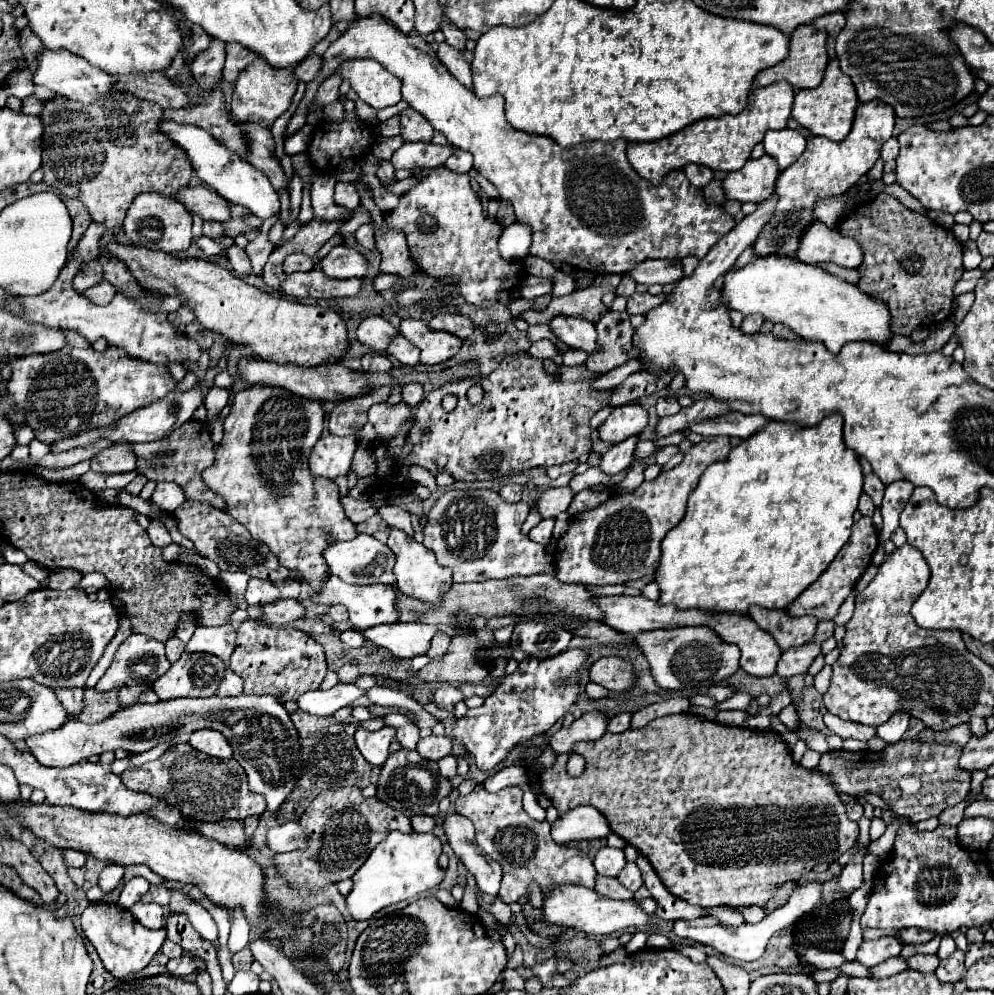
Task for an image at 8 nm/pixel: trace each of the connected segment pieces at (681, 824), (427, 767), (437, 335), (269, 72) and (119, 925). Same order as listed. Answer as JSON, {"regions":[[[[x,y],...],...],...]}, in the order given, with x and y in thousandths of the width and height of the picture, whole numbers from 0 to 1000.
{"regions":[[[[677,718],[677,720],[661,722],[643,734],[631,734],[627,738],[609,736],[609,740],[601,745],[580,746],[576,751],[576,756],[589,762],[589,766],[591,766],[589,776],[582,782],[574,782],[568,774],[572,758],[562,758],[558,770],[550,772],[542,778],[540,786],[542,786],[544,796],[554,802],[554,806],[562,814],[562,818],[568,818],[574,812],[585,810],[585,808],[593,808],[593,810],[601,812],[613,824],[613,830],[621,840],[625,840],[631,848],[639,850],[647,860],[653,862],[655,870],[659,872],[665,886],[671,890],[671,894],[677,901],[681,901],[693,909],[703,909],[703,911],[711,911],[711,913],[713,911],[735,911],[735,913],[764,911],[764,913],[770,913],[770,909],[774,909],[774,905],[778,903],[778,896],[786,888],[806,884],[824,866],[832,866],[832,868],[840,866],[848,856],[852,856],[854,852],[860,850],[862,840],[864,840],[862,826],[856,826],[852,822],[850,808],[842,800],[842,794],[836,788],[834,780],[828,780],[824,774],[812,774],[812,772],[800,770],[792,748],[778,734],[764,736],[764,734],[713,726],[713,724],[701,722],[699,718]]],[[[401,754],[401,756],[393,758],[389,762],[387,770],[383,772],[379,800],[383,804],[387,804],[387,808],[391,808],[393,812],[397,812],[397,814],[409,818],[411,822],[415,822],[415,820],[426,820],[426,818],[438,820],[442,816],[442,804],[452,800],[454,794],[456,794],[456,790],[450,782],[446,782],[442,778],[440,766],[428,764],[420,756],[413,756],[413,754]]],[[[403,322],[403,336],[424,352],[424,366],[428,368],[456,360],[466,346],[460,338],[432,332],[424,322]]],[[[259,58],[251,68],[246,68],[240,78],[232,101],[232,115],[240,123],[255,123],[261,127],[275,127],[275,123],[293,107],[293,98],[299,90],[299,78],[293,70],[287,68],[275,68],[269,60]]],[[[94,907],[86,913],[81,919],[81,933],[88,945],[96,951],[104,971],[116,981],[124,983],[132,977],[144,975],[154,961],[160,957],[162,949],[166,947],[166,937],[162,935],[150,935],[132,921],[132,917],[116,911],[116,909],[104,909],[104,907]]]]}

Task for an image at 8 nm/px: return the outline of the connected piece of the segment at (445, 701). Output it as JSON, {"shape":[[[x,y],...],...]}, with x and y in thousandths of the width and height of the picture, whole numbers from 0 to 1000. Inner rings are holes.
{"shape":[[[446,687],[440,695],[438,695],[438,706],[440,708],[446,708],[446,710],[458,710],[460,706],[468,704],[464,691],[460,689],[454,689],[454,687]]]}

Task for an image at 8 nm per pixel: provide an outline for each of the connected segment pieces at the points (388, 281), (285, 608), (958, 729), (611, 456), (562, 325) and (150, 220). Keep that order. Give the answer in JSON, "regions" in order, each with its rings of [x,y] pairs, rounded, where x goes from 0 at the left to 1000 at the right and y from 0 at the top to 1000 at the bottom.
{"regions":[[[[381,275],[381,277],[377,277],[377,281],[375,281],[375,291],[377,291],[377,293],[383,293],[383,291],[387,291],[387,289],[393,289],[399,281],[401,281],[401,277]]],[[[281,603],[279,607],[269,607],[265,609],[267,613],[267,619],[263,621],[263,625],[271,627],[271,629],[285,629],[285,627],[291,627],[295,623],[301,623],[307,619],[309,611],[301,605],[301,603]]],[[[967,728],[967,730],[961,730],[961,732],[957,732],[955,736],[937,736],[935,732],[933,734],[929,734],[927,736],[929,738],[929,742],[933,744],[933,746],[961,746],[961,748],[965,748],[965,750],[971,750],[971,746],[979,740],[977,736],[975,736],[975,728]]],[[[633,440],[633,442],[627,442],[625,446],[619,446],[615,448],[607,458],[605,458],[605,472],[609,476],[623,476],[627,474],[635,462],[637,462],[637,454],[639,454],[639,448],[641,448],[643,440]]],[[[560,318],[552,324],[552,328],[554,328],[558,340],[564,342],[566,346],[570,346],[572,350],[587,352],[591,356],[597,356],[597,354],[605,352],[605,348],[601,346],[599,326],[595,326],[591,322]]],[[[142,195],[134,201],[134,205],[128,211],[124,233],[134,247],[144,247],[152,251],[164,251],[164,253],[182,253],[192,247],[194,235],[192,235],[192,217],[184,209],[182,203],[176,199],[168,199],[162,195]]]]}

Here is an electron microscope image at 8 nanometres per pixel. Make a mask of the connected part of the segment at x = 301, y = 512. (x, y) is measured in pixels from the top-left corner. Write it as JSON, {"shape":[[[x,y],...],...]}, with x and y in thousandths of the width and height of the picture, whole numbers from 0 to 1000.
{"shape":[[[257,386],[255,390],[246,390],[236,396],[232,414],[226,420],[226,438],[216,454],[216,464],[204,474],[206,486],[226,501],[228,517],[242,525],[257,543],[269,547],[287,571],[299,573],[301,581],[317,593],[327,587],[329,579],[325,553],[335,545],[355,543],[359,539],[357,527],[349,523],[341,505],[343,498],[339,486],[335,482],[315,478],[309,468],[309,458],[313,456],[315,446],[323,440],[325,422],[327,414],[321,402],[303,400],[275,388]]]}

